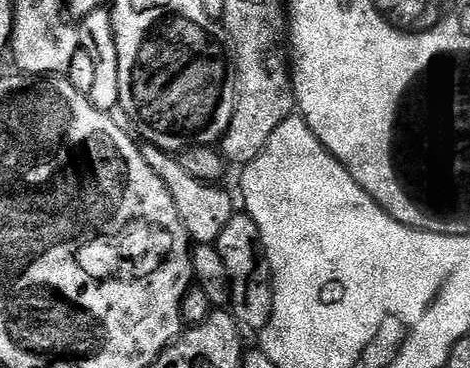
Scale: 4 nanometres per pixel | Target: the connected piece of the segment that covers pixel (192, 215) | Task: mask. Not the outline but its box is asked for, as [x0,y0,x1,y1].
[140,142,235,244]

